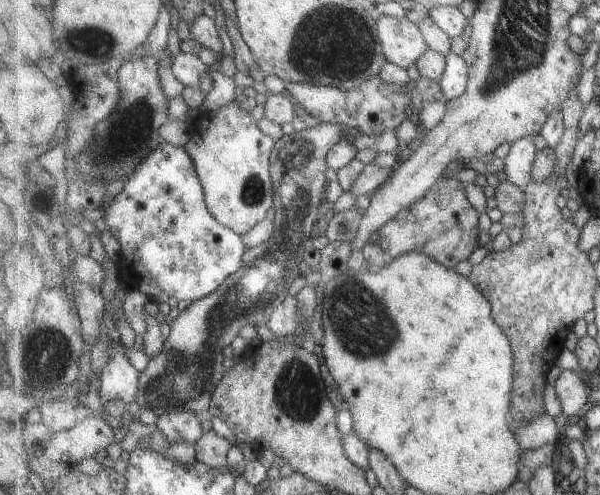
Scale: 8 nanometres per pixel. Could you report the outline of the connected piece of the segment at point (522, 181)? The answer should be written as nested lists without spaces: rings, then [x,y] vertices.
[[[532,133],[505,150],[505,174],[508,180],[523,189],[534,180],[534,164],[536,164],[538,152],[542,149],[538,146],[536,138],[538,133]]]

